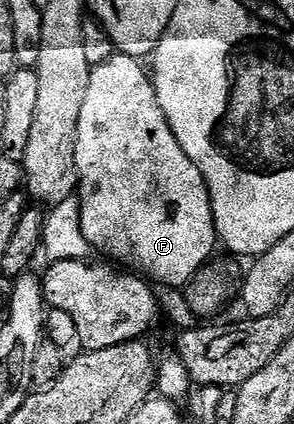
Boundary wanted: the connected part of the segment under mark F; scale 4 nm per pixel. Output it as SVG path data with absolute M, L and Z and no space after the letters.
M117 51L107 63L92 66L89 74L87 99L83 99L83 111L79 111L75 139L83 235L97 253L106 253L110 262L146 279L159 281L162 286L181 289L209 264L219 238L205 177L199 167L187 159L183 147L179 147L157 102L150 74L146 66L144 69L141 65L144 64L138 58Z

